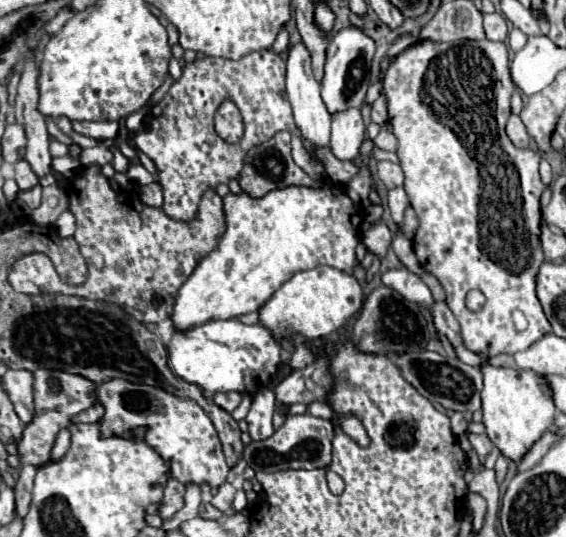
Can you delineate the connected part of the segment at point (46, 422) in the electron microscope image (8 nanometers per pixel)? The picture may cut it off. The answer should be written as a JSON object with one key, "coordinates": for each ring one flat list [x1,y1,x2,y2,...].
{"coordinates":[[39,369,35,371,35,417,25,427,23,439,17,443,21,465,43,465,51,457,51,447,55,443,55,437,59,429,67,427,71,417,75,413,81,413,95,403,95,385,89,379,83,379,79,375,67,375,63,371,51,371,51,369]]}

